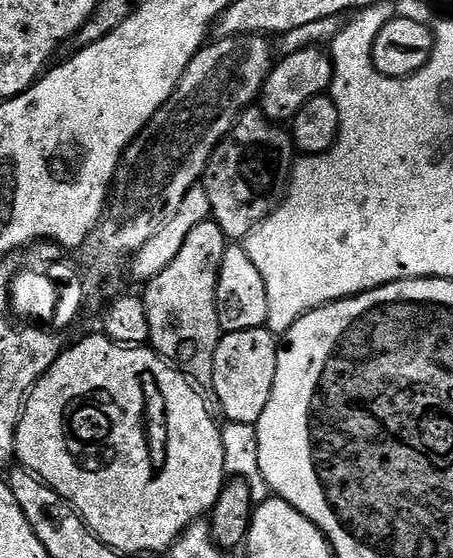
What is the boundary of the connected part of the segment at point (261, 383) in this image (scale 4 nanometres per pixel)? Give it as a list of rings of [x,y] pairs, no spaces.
[[[265,327],[222,334],[216,347],[212,396],[218,400],[227,422],[257,426],[264,407],[268,407],[268,399],[272,399],[279,344],[279,338]]]

